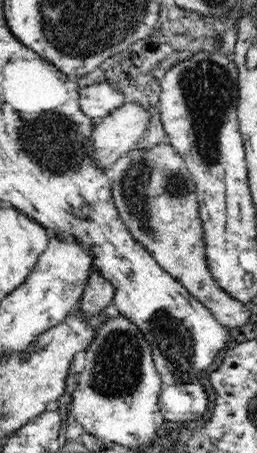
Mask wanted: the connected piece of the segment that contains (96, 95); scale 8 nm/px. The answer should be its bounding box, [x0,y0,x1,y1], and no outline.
[79,82,124,119]

